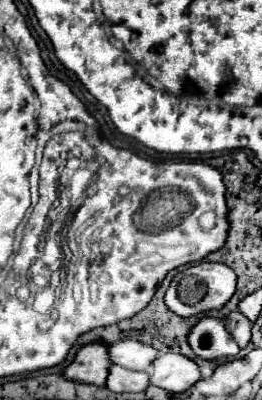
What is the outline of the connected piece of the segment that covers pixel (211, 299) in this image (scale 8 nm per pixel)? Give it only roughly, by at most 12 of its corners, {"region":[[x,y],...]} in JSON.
{"region":[[203,261],[175,275],[165,303],[179,317],[221,309],[237,277]]}

